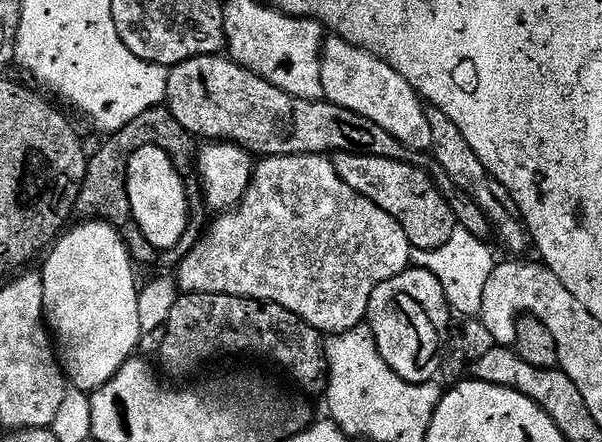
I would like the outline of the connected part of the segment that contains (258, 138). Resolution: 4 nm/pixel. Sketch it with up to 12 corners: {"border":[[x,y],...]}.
{"border":[[222,54],[166,74],[190,135],[258,158],[355,152],[429,174],[457,227],[480,206],[434,160],[329,100],[289,96]]}

